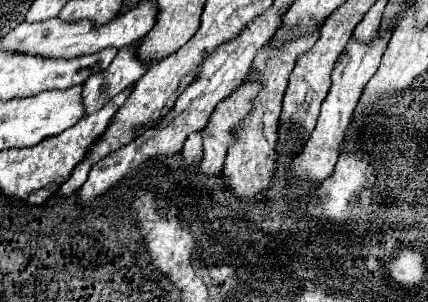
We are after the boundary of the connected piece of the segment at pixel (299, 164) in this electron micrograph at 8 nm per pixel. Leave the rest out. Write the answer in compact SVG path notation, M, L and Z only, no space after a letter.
M384 30L384 34L378 34L368 42L368 44L362 44L358 42L354 36L348 40L342 56L338 58L334 70L332 70L332 84L330 84L330 90L328 90L328 96L324 98L322 102L322 110L320 110L320 116L318 116L318 124L308 140L308 146L304 148L304 152L294 160L292 168L290 168L290 174L294 178L304 178L304 180L310 180L310 182L322 182L324 178L328 178L332 172L334 172L334 166L338 162L338 146L344 138L344 130L346 126L350 124L350 118L352 118L352 112L360 100L360 94L362 94L362 88L366 86L366 82L376 74L378 70L378 64L380 64L380 58L386 50L386 44L390 40L392 32Z

